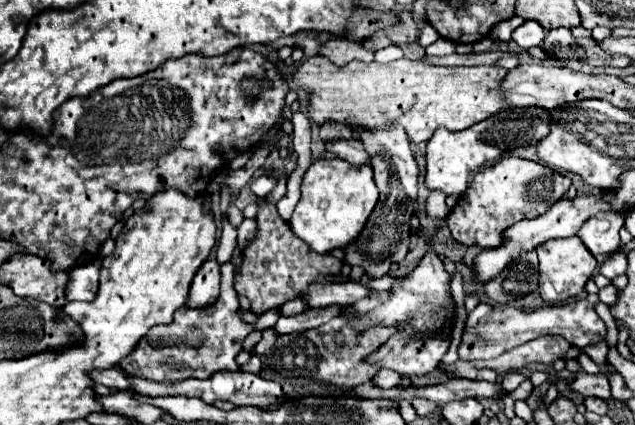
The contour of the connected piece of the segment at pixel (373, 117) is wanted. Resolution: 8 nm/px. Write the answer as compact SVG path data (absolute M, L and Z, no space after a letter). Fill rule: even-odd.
M309 57L303 61L299 71L295 73L297 87L311 89L309 95L309 117L311 121L323 125L325 121L337 121L345 123L351 129L375 129L383 127L385 123L399 123L407 131L407 137L411 143L419 145L423 141L429 141L433 131L437 127L447 127L449 131L463 131L489 115L499 113L507 105L503 103L503 97L499 95L499 81L507 69L503 67L435 67L427 65L423 61L409 61L399 59L393 63L363 63L363 61L351 61L345 67L333 65L327 57Z

